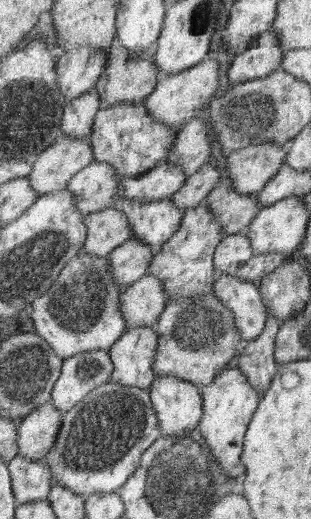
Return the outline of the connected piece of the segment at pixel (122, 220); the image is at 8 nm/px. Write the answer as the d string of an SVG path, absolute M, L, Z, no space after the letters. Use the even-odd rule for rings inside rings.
M114 205L86 215L86 225L90 231L83 252L97 257L108 257L134 235L127 214Z

